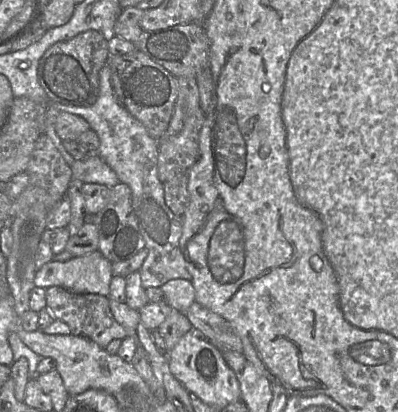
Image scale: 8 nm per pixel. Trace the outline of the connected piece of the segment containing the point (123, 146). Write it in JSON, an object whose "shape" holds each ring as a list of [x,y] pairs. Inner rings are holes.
{"shape":[[[105,65],[99,74],[99,94],[90,107],[77,107],[50,102],[46,112],[45,132],[59,151],[67,165],[74,161],[62,145],[55,130],[56,117],[60,112],[68,112],[85,119],[98,136],[99,156],[117,175],[119,182],[126,184],[132,193],[132,209],[136,216],[139,231],[148,249],[141,269],[142,286],[161,287],[172,279],[185,279],[192,282],[192,276],[186,268],[186,262],[180,249],[183,232],[183,218],[176,216],[165,203],[164,188],[158,178],[158,141],[151,138],[144,125],[134,118],[117,100],[111,86],[111,69]]]}

